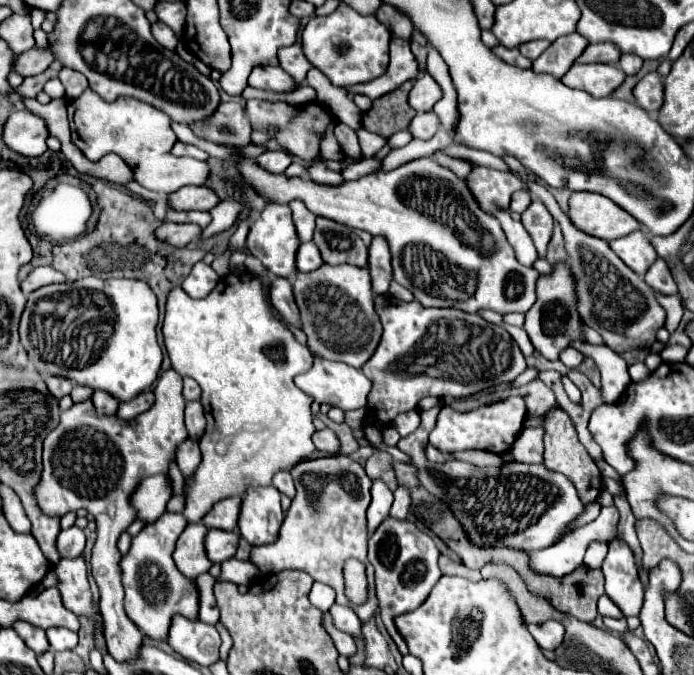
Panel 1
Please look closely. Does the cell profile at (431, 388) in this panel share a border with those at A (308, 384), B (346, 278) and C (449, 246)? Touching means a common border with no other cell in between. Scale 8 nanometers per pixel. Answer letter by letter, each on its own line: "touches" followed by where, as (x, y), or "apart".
A: touches (370, 384)
B: touches (381, 333)
C: touches (444, 307)

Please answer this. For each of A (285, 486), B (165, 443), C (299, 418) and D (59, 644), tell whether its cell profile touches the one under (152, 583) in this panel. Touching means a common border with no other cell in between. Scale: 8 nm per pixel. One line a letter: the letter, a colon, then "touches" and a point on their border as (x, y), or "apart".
A: apart
B: touches (123, 599)
C: touches (185, 517)
D: apart

